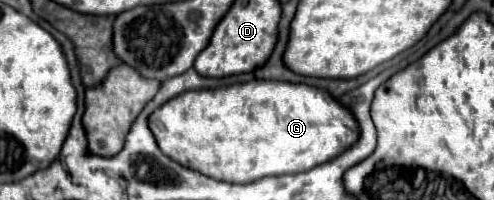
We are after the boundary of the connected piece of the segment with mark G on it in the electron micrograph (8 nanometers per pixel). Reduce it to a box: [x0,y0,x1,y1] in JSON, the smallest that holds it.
[150,79,360,183]

